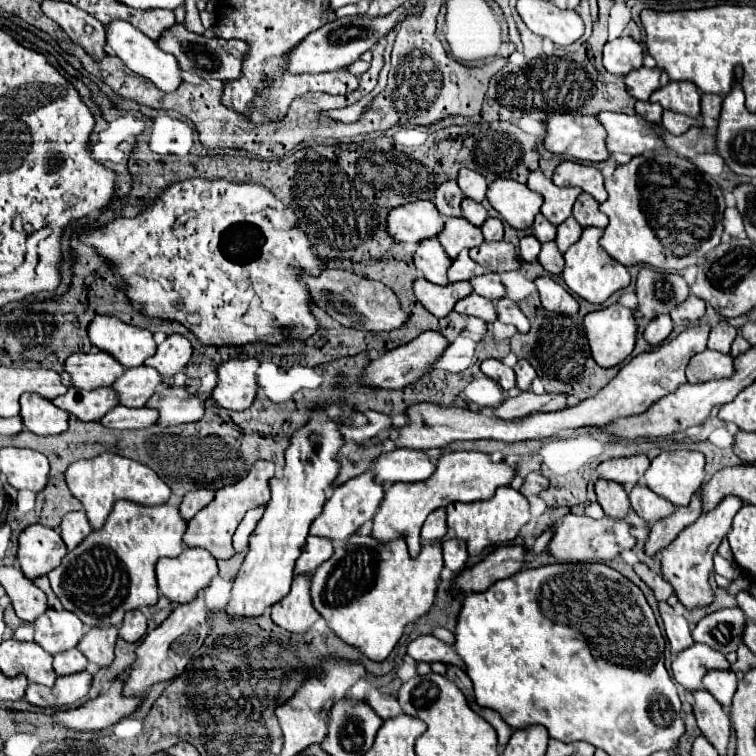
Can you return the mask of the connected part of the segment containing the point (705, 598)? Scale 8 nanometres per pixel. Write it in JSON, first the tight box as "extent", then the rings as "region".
{"extent":[660,496,744,608],"region":[[[726,496],[716,508],[704,512],[694,524],[684,528],[684,532],[680,532],[678,538],[670,546],[666,546],[662,550],[662,554],[660,554],[662,576],[672,584],[680,604],[684,604],[686,608],[706,606],[712,602],[714,594],[712,594],[712,588],[708,584],[708,576],[714,568],[712,556],[716,554],[722,538],[728,534],[728,530],[732,526],[732,518],[742,508],[742,504],[744,502],[738,500],[738,496]]]}

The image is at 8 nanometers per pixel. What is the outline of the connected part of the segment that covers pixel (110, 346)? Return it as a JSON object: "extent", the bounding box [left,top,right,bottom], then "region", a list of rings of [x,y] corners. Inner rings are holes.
{"extent":[88,316,156,368],"region":[[[94,316],[88,326],[88,336],[94,346],[112,354],[126,368],[144,364],[156,352],[156,342],[148,328],[126,324],[116,316]]]}

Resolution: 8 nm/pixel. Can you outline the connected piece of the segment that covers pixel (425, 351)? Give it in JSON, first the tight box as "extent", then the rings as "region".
{"extent":[364,330,448,390],"region":[[[426,330],[412,342],[402,344],[394,350],[388,350],[384,356],[372,360],[364,372],[364,382],[370,386],[376,386],[376,388],[390,388],[390,390],[406,388],[408,384],[414,384],[422,376],[426,376],[430,372],[430,368],[440,360],[440,356],[444,354],[446,348],[448,348],[448,340],[440,332]]]}

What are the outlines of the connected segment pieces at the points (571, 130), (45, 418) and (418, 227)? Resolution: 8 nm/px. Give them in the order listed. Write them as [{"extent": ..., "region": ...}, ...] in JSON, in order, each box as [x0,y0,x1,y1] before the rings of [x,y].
[{"extent":[544,114,610,162],"region":[[[548,114],[544,126],[544,148],[552,154],[566,154],[586,162],[600,162],[610,156],[604,142],[606,132],[602,132],[594,116]]]},{"extent":[20,394,70,436],"region":[[[22,394],[20,398],[20,416],[24,420],[26,430],[38,434],[38,436],[48,436],[48,434],[60,434],[68,428],[68,418],[70,414],[58,406],[54,406],[48,398],[40,394]]]},{"extent":[386,200,442,242],"region":[[[416,200],[386,214],[386,232],[400,242],[420,242],[442,230],[442,216],[430,200]]]}]

